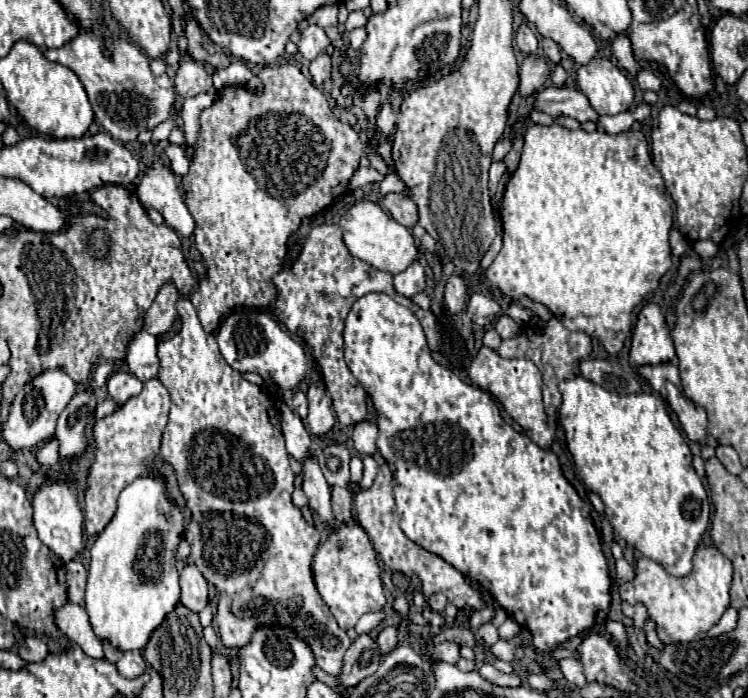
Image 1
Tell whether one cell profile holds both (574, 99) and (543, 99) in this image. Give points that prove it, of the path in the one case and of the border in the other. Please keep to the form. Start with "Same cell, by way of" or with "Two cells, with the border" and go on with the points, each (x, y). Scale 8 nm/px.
Same cell, by way of (572, 94)

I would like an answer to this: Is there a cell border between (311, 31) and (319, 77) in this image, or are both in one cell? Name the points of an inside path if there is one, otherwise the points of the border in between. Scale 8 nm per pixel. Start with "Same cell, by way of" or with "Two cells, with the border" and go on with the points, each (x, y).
Two cells, with the border (310, 62), (312, 62), (312, 60), (314, 60), (316, 56), (322, 54), (322, 52), (326, 52)

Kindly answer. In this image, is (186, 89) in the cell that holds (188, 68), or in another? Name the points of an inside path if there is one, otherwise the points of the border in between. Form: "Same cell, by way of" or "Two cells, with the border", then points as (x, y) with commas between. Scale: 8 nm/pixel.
Same cell, by way of (191, 79)

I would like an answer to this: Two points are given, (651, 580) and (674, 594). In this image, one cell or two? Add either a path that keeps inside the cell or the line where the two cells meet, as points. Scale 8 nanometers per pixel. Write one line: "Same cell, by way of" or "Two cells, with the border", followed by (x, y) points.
Same cell, by way of (662, 597), (673, 603)

